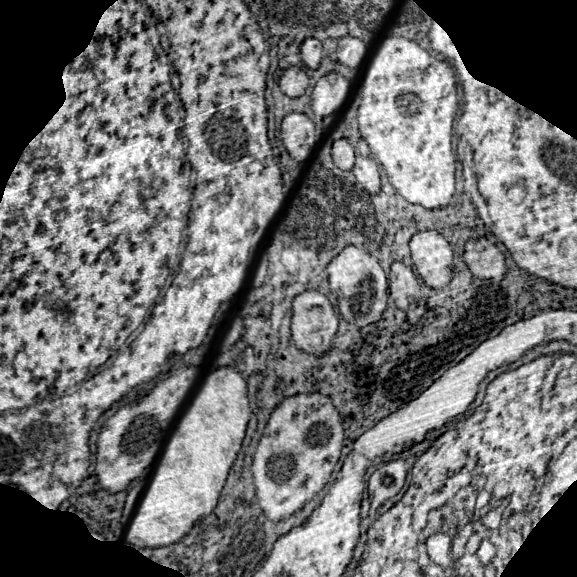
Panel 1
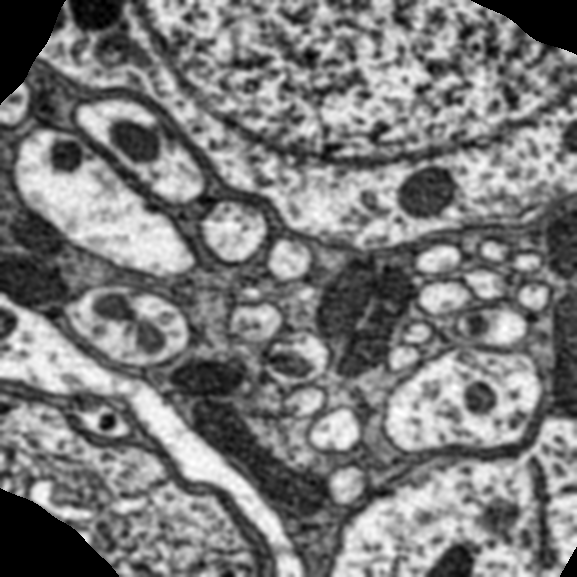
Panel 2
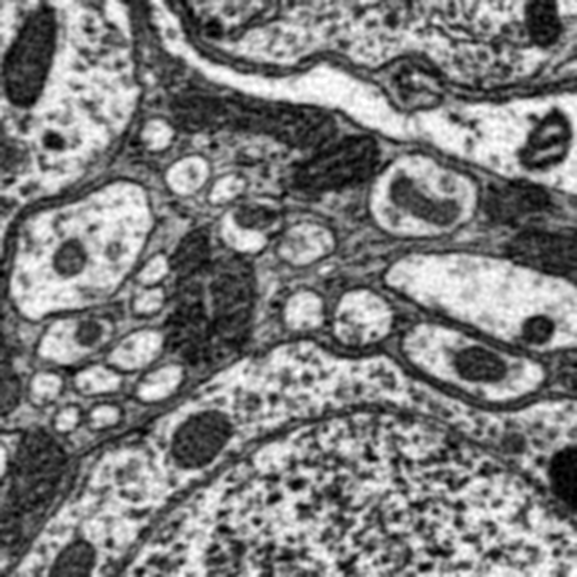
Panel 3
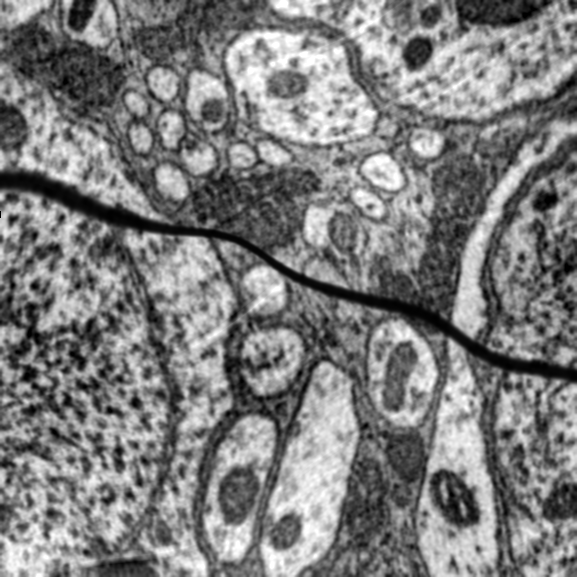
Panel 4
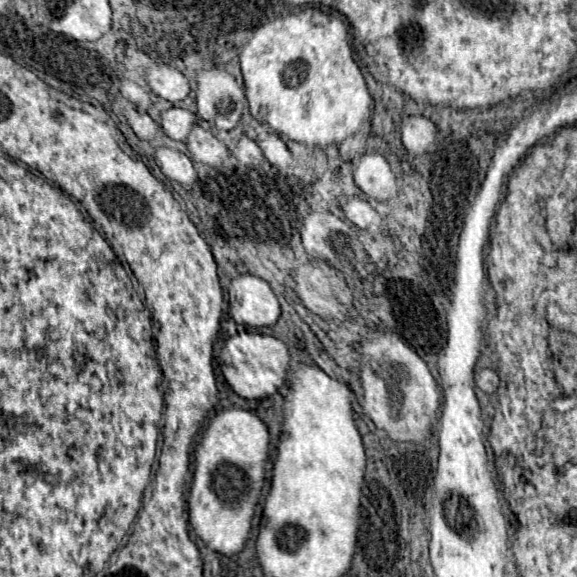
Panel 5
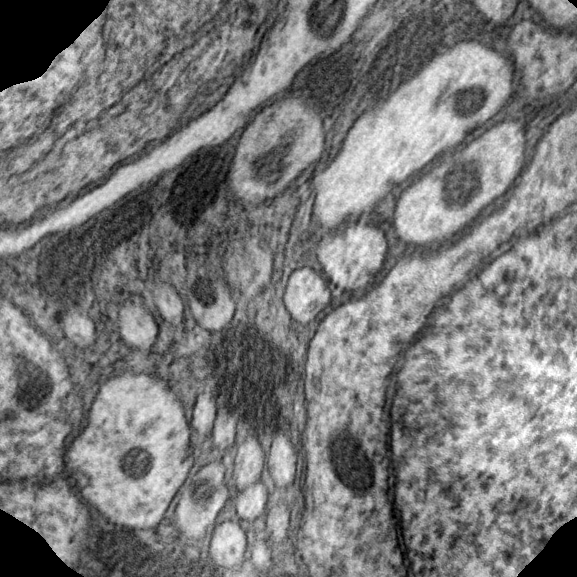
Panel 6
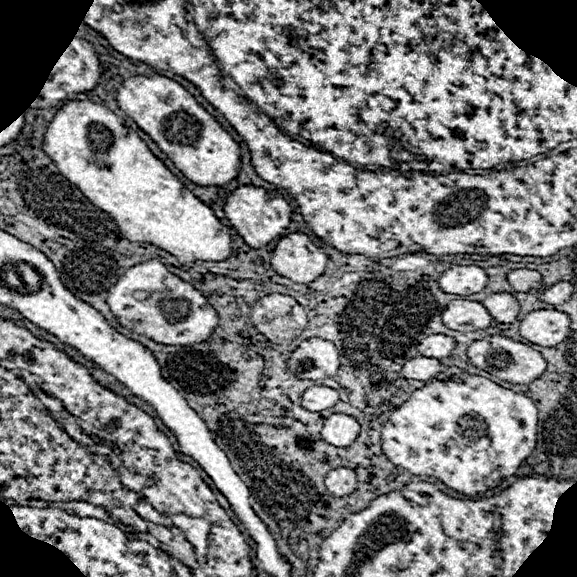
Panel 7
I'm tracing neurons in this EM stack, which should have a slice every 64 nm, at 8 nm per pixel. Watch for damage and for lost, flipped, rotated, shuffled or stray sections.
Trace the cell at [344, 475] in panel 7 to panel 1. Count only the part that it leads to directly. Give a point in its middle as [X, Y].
[485, 260]

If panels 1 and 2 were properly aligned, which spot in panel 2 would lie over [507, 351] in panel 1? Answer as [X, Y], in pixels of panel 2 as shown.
[247, 513]

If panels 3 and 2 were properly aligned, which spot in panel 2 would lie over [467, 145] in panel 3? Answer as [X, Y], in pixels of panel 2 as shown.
[71, 352]

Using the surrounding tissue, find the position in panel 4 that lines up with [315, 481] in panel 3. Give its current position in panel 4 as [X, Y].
[88, 329]

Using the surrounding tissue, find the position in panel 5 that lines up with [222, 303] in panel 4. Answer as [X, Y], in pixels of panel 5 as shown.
[212, 305]

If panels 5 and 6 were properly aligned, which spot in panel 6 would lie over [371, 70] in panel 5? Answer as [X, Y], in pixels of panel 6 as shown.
[82, 403]

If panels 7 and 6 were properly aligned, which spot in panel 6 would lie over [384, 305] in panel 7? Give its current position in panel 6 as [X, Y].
[264, 382]

